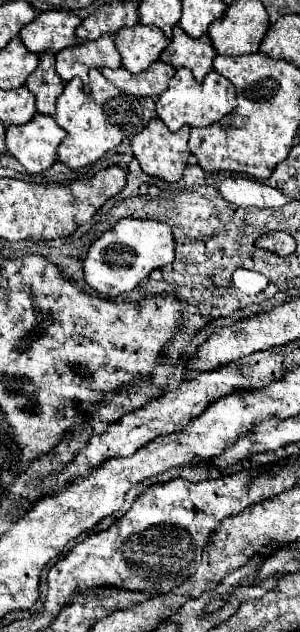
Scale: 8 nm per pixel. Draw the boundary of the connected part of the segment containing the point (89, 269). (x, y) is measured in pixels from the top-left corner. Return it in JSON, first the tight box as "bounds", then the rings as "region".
{"bounds":[82,218,174,296],"region":[[[122,218],[112,230],[92,242],[82,266],[86,284],[102,296],[120,296],[134,290],[152,270],[174,260],[174,238],[166,222]]]}

